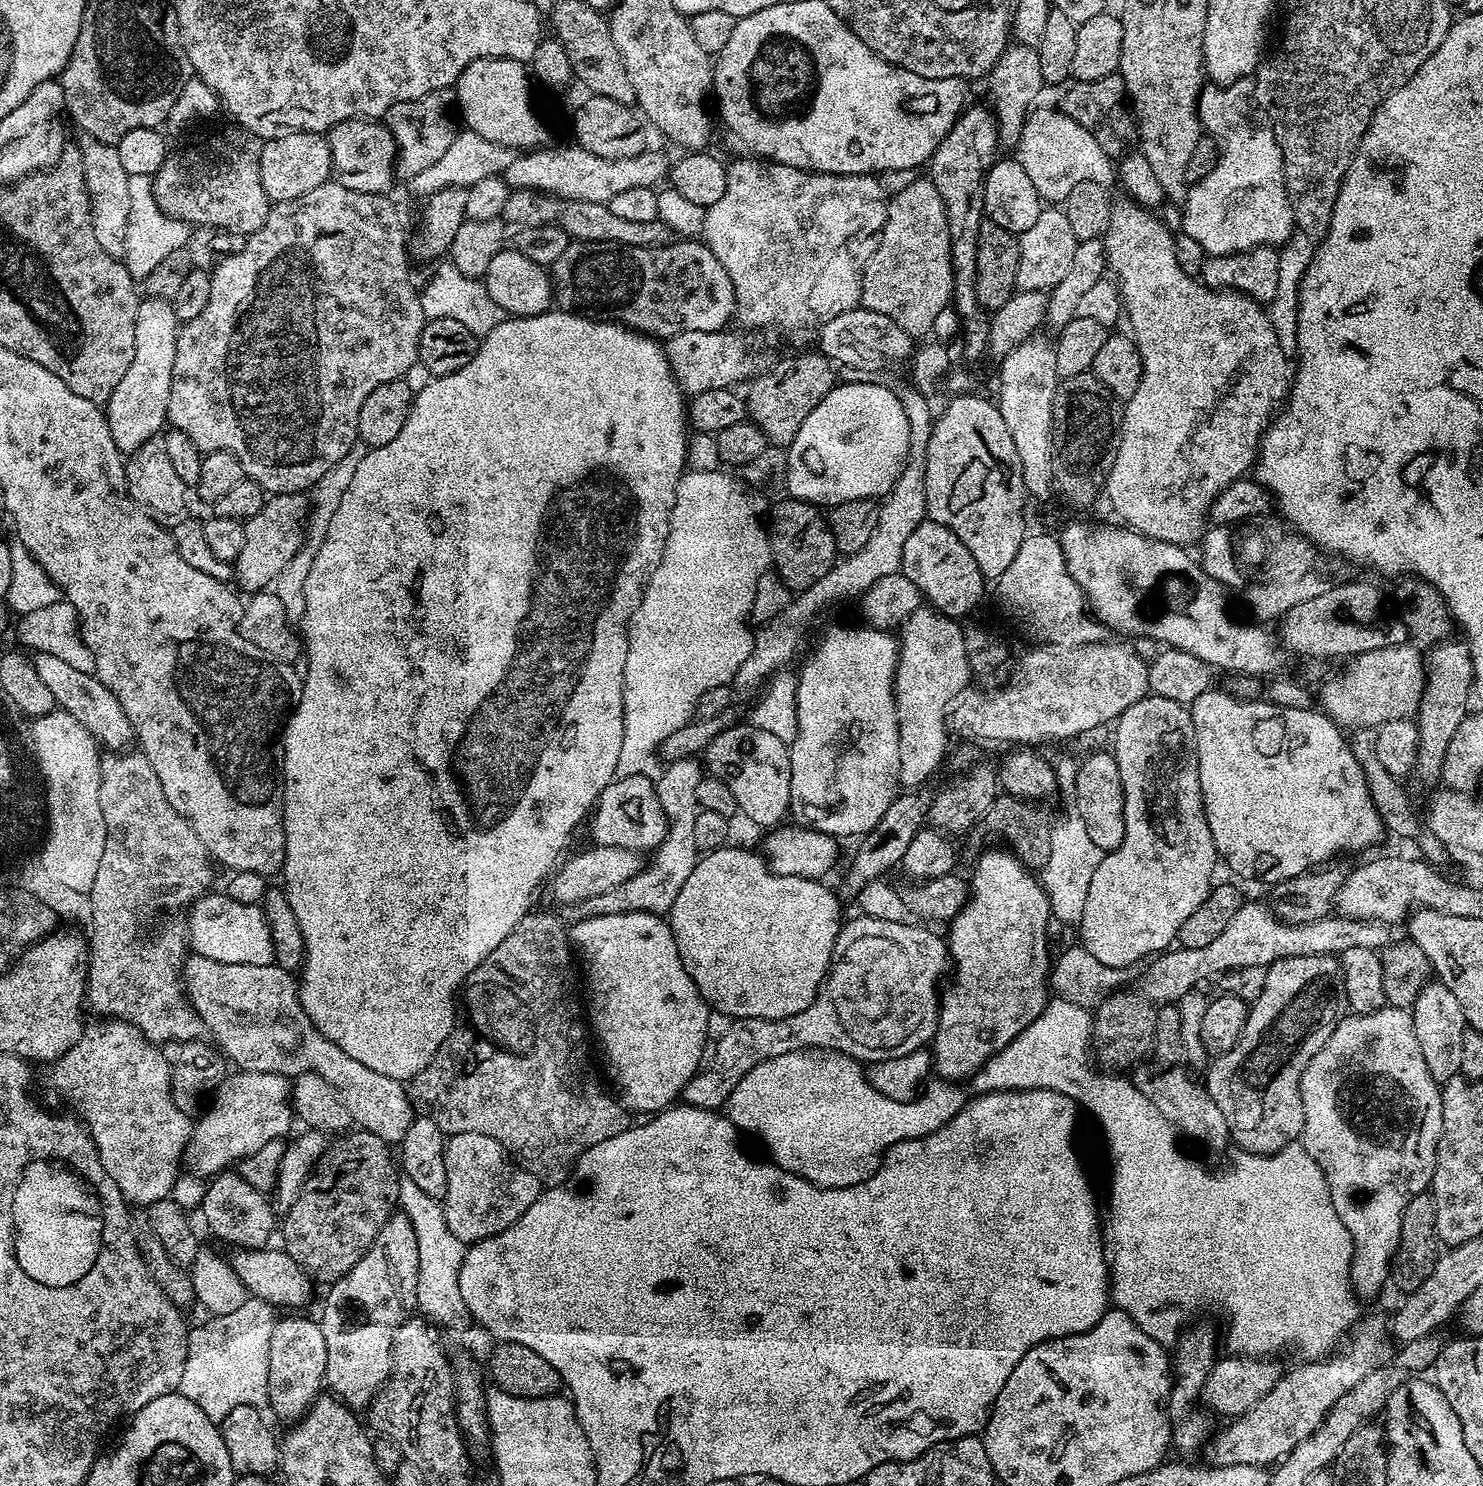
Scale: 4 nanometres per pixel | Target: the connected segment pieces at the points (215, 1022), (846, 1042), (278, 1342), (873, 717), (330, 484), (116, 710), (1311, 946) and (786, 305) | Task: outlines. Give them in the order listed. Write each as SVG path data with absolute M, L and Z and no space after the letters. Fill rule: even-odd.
M189 955L182 969L184 995L192 1004L192 1009L200 1015L207 1035L212 1035L215 1047L241 1072L257 1072L258 1074L276 1074L287 1078L295 1078L300 1074L318 1074L328 1082L349 1111L352 1124L357 1129L374 1134L389 1142L403 1140L406 1130L410 1130L414 1119L412 1112L413 1097L403 1083L394 1078L386 1078L386 1074L378 1074L370 1070L370 1066L362 1066L358 1058L350 1058L346 1050L342 1050L334 1042L327 1040L320 1033L306 1014L298 993L298 984L293 973L281 968L273 962L266 966L242 966L214 962L214 958Z
M856 914L852 921L845 923L841 927L836 945L832 951L832 965L828 968L828 974L823 982L820 983L818 994L814 998L814 1002L810 1006L806 1006L806 1010L802 1010L802 1014L790 1014L790 1018L778 1018L777 1020L763 1020L762 1018L750 1018L749 1020L733 1020L730 1030L726 1030L726 1034L722 1034L722 1038L715 1041L714 1047L711 1049L710 1055L707 1057L706 1063L701 1067L700 1071L692 1077L682 1093L683 1103L694 1106L695 1108L710 1108L720 1110L725 1107L730 1098L730 1094L734 1094L734 1086L738 1086L738 1082L742 1082L742 1078L746 1078L746 1074L750 1074L750 1070L754 1070L754 1066L758 1066L762 1062L766 1062L770 1058L778 1058L778 1054L790 1054L791 1052L804 1052L805 1050L827 1050L832 1054L842 1056L851 1056L857 1062L867 1062L868 1064L876 1064L879 1060L889 1060L890 1058L902 1058L906 1054L910 1054L914 1050L925 1047L936 1034L936 1016L940 1012L941 993L938 989L941 987L940 979L947 973L950 968L950 957L948 955L948 945L943 939L940 940L932 931L924 926L916 926L920 928L911 928L908 922L890 922L874 918L873 916L865 916Z
M288 1314L277 1319L274 1334L270 1334L270 1378L268 1379L267 1407L280 1420L295 1422L305 1416L308 1407L321 1395L322 1385L326 1380L326 1338L322 1338L322 1330L315 1319L307 1320L302 1314Z
M836 624L820 640L820 645L808 656L808 661L801 666L797 680L797 737L790 745L790 816L797 825L820 831L822 834L835 838L842 836L863 837L871 832L874 826L890 810L890 802L894 802L901 791L900 782L900 751L898 742L898 718L896 717L896 695L892 693L892 682L896 679L896 653L898 640L891 631L883 628L859 626L851 628L848 624Z
M356 443L350 450L346 450L346 455L338 461L335 466L330 466L322 478L310 490L310 507L306 521L306 535L304 544L290 558L288 565L282 569L282 574L274 582L274 591L278 602L282 602L282 610L286 610L286 618L293 622L303 621L304 611L306 610L306 578L310 574L310 566L314 566L314 554L322 546L326 534L330 530L330 518L334 518L334 510L342 503L342 494L346 494L346 489L350 486L350 481L354 479L354 472L358 470L358 462L366 458L369 447L367 444Z
M38 652L31 658L33 666L36 667L35 679L40 680L42 686L47 686L50 694L54 694L57 705L63 711L69 712L101 745L107 744L109 751L120 752L133 743L135 732L132 723L122 710L118 698L114 698L111 690L95 674L74 670L74 666L62 662L62 658L54 658L54 654Z
M1243 903L1226 930L1210 942L1210 946L1197 948L1177 947L1165 951L1151 961L1152 992L1150 996L1157 1005L1176 1004L1188 992L1193 991L1203 980L1219 972L1242 968L1266 968L1284 957L1339 956L1346 950L1365 947L1379 951L1390 942L1387 925L1368 920L1350 920L1341 916L1329 916L1318 923L1287 925L1273 915L1263 903Z
M748 158L752 160L736 160L727 165L728 181L722 198L711 205L705 211L703 243L722 262L726 274L730 276L730 282L734 288L736 299L736 311L734 320L741 329L748 328L777 328L780 332L804 332L807 328L819 329L824 321L838 314L846 314L846 310L854 310L861 307L860 295L862 294L862 256L856 251L859 248L867 249L879 237L884 229L884 223L888 217L889 193L884 193L884 188L879 184L875 175L870 176L835 176L829 172L807 172L794 166L785 164L773 164L772 161L763 158Z

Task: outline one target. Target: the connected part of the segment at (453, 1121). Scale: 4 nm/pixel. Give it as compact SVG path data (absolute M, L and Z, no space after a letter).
M537 910L529 911L528 915L522 918L522 922L518 922L518 926L514 926L514 930L510 930L510 934L506 934L506 938L503 942L500 943L499 946L496 947L495 950L491 952L490 955L487 956L487 958L483 960L471 974L468 975L467 978L465 978L462 985L462 991L458 996L458 1015L456 1018L456 1025L453 1026L451 1034L446 1038L446 1042L442 1042L442 1046L438 1046L436 1056L431 1060L431 1062L429 1062L418 1075L412 1077L410 1081L410 1092L411 1095L419 1101L419 1103L421 1100L421 1102L428 1107L425 1108L427 1115L432 1117L432 1121L439 1126L445 1134L448 1136L453 1136L454 1134L486 1134L486 1138L494 1138L494 1142L498 1142L505 1150L507 1150L508 1155L511 1156L517 1164L521 1164L526 1171L537 1176L538 1179L540 1179L541 1185L551 1186L554 1184L562 1184L565 1180L567 1180L568 1176L576 1168L576 1164L580 1160L580 1155L582 1155L586 1150L590 1150L590 1146L598 1146L598 1142L606 1142L606 1138L614 1138L618 1134L622 1134L630 1126L630 1120L628 1120L630 1112L629 1109L625 1108L623 1103L621 1103L621 1101L617 1099L611 1091L608 1093L607 1090L604 1089L598 1081L596 1081L596 1076L592 1073L591 1066L588 1065L588 1048L584 1045L584 1028L586 1032L586 1024L582 1019L582 1004L581 1001L580 1004L576 1001L576 992L572 989L572 960L574 964L574 952L570 947L569 929L566 927L566 924L564 928L563 922L560 921L558 917L551 916L548 912L536 911Z

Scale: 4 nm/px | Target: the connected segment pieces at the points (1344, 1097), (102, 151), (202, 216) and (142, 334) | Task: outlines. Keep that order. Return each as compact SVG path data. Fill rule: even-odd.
M1386 1006L1374 1014L1345 1015L1344 1019L1338 1022L1334 1034L1330 1034L1326 1046L1322 1046L1322 1050L1318 1050L1318 1054L1314 1054L1314 1058L1310 1058L1310 1062L1302 1074L1302 1082L1300 1083L1302 1110L1304 1111L1302 1143L1308 1149L1310 1158L1314 1158L1314 1162L1318 1162L1318 1166L1323 1170L1334 1210L1338 1214L1338 1218L1342 1218L1342 1226L1346 1226L1352 1239L1350 1278L1352 1279L1352 1291L1356 1293L1357 1297L1367 1294L1369 1291L1385 1290L1390 1280L1396 1247L1400 1241L1402 1214L1412 1196L1416 1196L1419 1192L1429 1191L1436 1165L1438 1138L1442 1130L1441 1091L1441 1085L1437 1084L1430 1074L1430 1070L1426 1070L1426 1058L1422 1058L1422 1050L1418 1047L1418 1034L1414 1034L1411 1011L1406 1008L1393 1008L1391 1006Z
M81 135L78 147L82 154L82 170L86 174L86 190L90 198L94 238L106 254L122 258L126 254L126 226L130 222L130 182L118 158L115 144L104 144L92 136Z
M232 126L225 136L212 136L208 144L196 144L181 152L169 151L166 162L152 177L152 193L158 206L168 216L182 220L189 226L207 226L212 230L223 230L228 234L241 232L247 238L263 226L268 217L270 201L266 190L262 190L260 155L264 145L259 136L247 132L245 128Z
M157 296L141 299L138 318L134 318L134 362L130 362L122 382L114 386L114 394L110 394L106 405L110 434L121 454L131 454L142 445L153 443L165 427L170 406L170 382L174 378L177 331L173 301Z

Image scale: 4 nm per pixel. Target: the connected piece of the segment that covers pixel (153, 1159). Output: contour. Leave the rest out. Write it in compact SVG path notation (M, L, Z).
M108 1018L101 1028L89 1027L72 1048L51 1065L52 1084L69 1104L96 1144L102 1166L132 1206L147 1206L172 1195L176 1177L181 1175L185 1148L191 1138L193 1121L175 1104L171 1074L166 1058L157 1045L147 1041L130 1024Z

